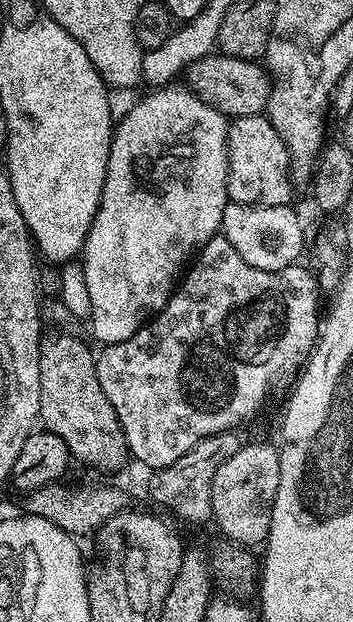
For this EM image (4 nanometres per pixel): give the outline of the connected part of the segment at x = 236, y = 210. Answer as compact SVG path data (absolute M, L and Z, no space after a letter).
M228 204L223 211L220 232L251 263L251 267L259 267L263 271L279 271L283 267L294 264L305 245L305 229L297 218L292 204L279 207L263 207L262 205Z

